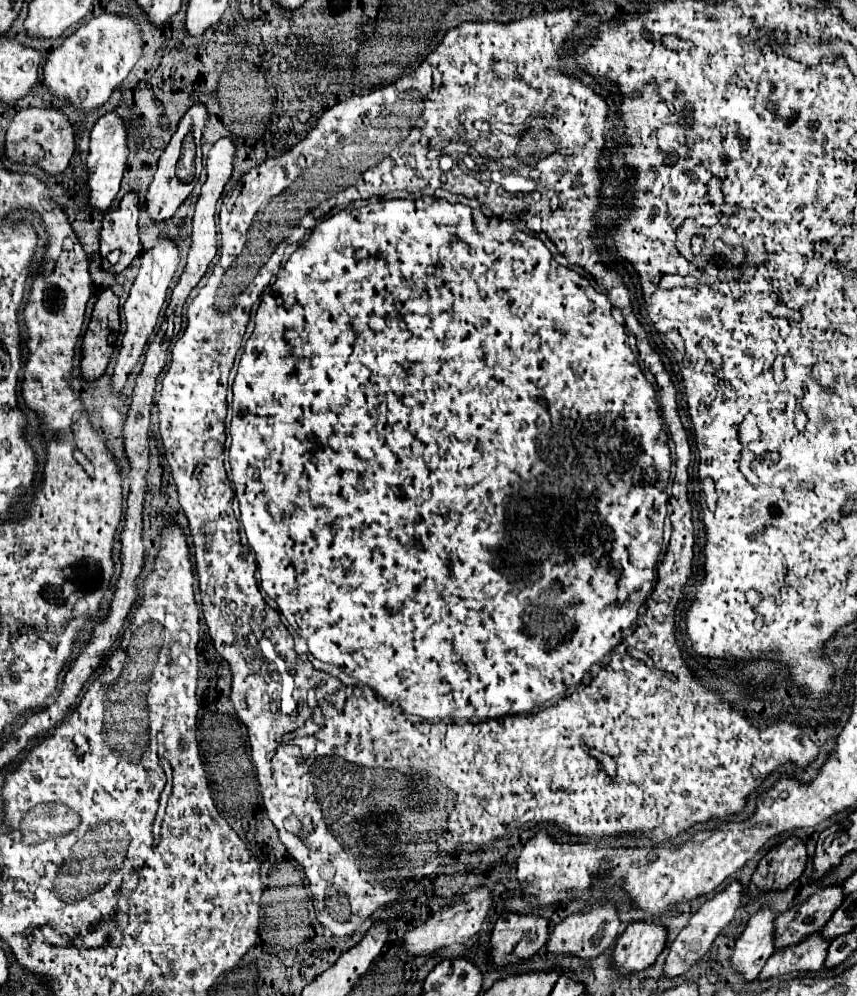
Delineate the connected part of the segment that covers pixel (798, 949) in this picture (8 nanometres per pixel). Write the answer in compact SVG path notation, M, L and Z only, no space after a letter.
M821 932L809 934L805 940L793 946L777 948L773 956L767 960L759 978L767 980L771 976L781 976L789 972L817 972L827 958L829 940L823 938Z

